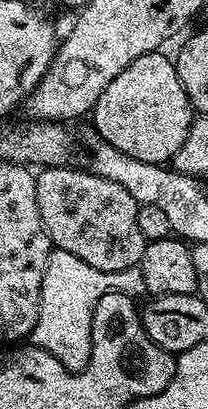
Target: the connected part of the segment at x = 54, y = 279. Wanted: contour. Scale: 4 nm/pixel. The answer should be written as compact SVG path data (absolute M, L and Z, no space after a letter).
M55 248L49 254L49 262L45 266L45 278L41 278L41 306L37 314L35 329L31 331L30 343L36 344L41 350L53 354L61 366L65 366L69 371L79 372L89 362L91 353L91 327L93 326L93 310L101 298L110 292L121 292L131 290L131 287L142 285L143 275L138 270L129 272L106 272L97 270L97 266L89 266L89 262L81 262L74 254L69 254L69 250Z

